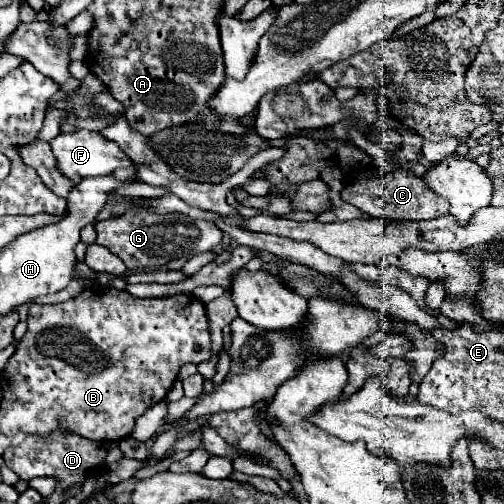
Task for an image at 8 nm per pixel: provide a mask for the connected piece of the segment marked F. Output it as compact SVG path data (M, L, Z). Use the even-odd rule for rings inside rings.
M75 131L75 133L59 133L59 137L55 137L51 141L51 149L57 157L57 165L59 171L71 179L73 183L79 183L85 177L99 177L99 175L111 175L115 169L119 167L129 167L133 161L119 149L117 143L107 141L103 135L99 133L91 133L91 131Z

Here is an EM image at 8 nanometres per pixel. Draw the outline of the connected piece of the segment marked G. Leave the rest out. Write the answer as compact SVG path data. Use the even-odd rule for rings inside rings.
M129 211L121 219L107 219L97 223L97 245L107 247L113 255L117 255L129 271L163 271L171 259L187 257L191 259L197 253L211 251L221 243L221 229L209 221L189 219L185 215L151 215L149 211ZM155 219L155 221L153 221Z

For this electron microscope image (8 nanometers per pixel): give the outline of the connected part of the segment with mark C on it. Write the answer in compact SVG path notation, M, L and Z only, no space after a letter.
M398 169L391 173L382 173L375 179L353 181L343 189L343 201L359 207L363 213L369 213L379 219L391 221L429 221L449 213L449 201L441 195L433 195L433 189L412 171Z

